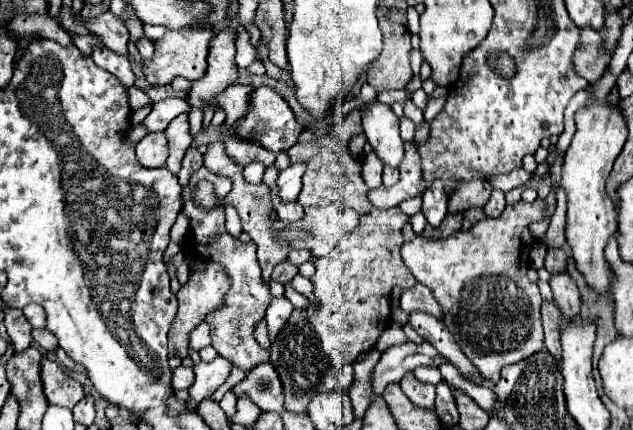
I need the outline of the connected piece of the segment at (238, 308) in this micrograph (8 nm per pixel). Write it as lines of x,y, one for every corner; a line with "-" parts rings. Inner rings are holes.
201,167
199,171
191,173
189,185
183,187
185,197
183,197
183,211
181,213
185,213
187,219
189,219
187,247
191,251
195,251
195,255
199,259
219,263
225,269
225,273
231,281
231,287
223,297
223,305
219,309
215,309
213,313
209,313
205,317
205,323
209,323
209,327
211,327
211,345
215,347
215,351
221,357
231,359
235,365
239,365
247,373
249,367
255,367
263,361
269,361
269,351
259,347
259,343
253,337
253,331
255,331
255,325
265,317
265,309
271,301
271,293
269,293
269,285
263,283
263,279
261,279
261,267
259,267
259,261
257,261
257,255
255,255
255,243
241,243
239,239
233,239
227,233
227,229
225,229
225,209
223,207
215,207
213,211
205,213
205,211
201,211
201,207
197,207
191,201
189,193
193,191
195,183
201,181
201,179
211,181
215,185
215,191
217,191
219,197
225,197
231,191
231,183
229,183
229,179
213,175
211,171

